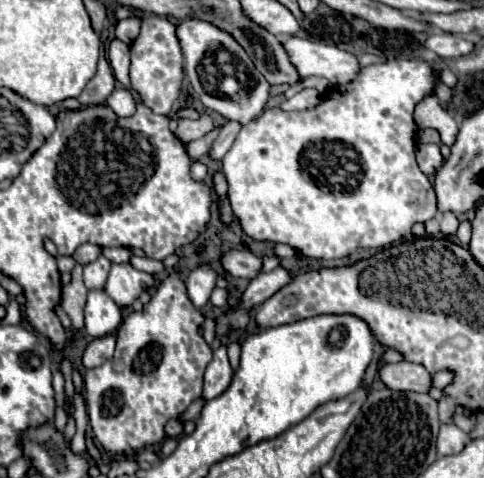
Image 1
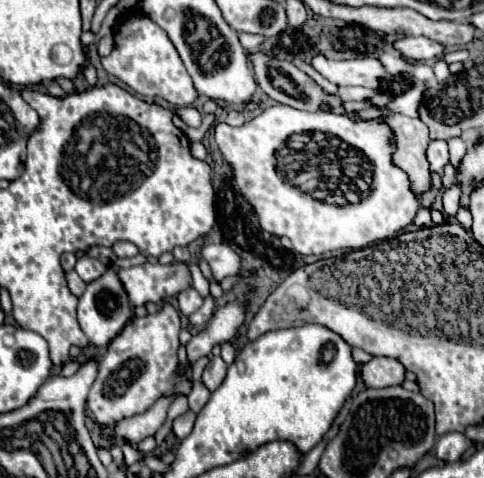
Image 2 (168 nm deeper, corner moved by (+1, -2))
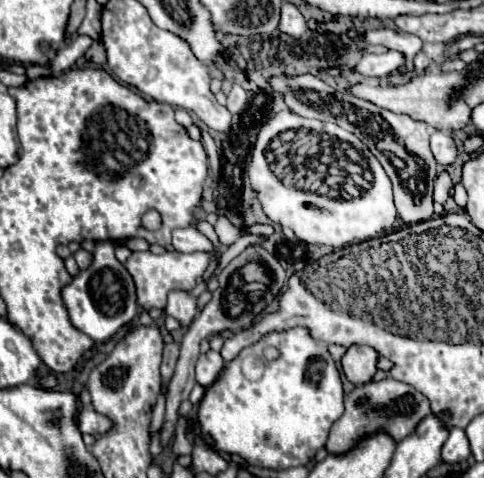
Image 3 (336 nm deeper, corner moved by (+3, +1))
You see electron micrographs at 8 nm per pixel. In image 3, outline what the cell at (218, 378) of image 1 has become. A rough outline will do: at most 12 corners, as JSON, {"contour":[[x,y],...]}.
{"contour":[[217,351],[197,361],[197,383],[209,387],[225,361]]}

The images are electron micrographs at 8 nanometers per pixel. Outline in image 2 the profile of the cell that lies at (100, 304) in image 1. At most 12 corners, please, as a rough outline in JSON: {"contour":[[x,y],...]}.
{"contour":[[113,266],[87,284],[77,320],[107,346],[133,318]]}

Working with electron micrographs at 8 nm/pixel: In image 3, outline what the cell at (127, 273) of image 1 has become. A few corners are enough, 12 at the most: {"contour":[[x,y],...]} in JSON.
{"contour":[[131,253],[141,309],[163,309],[191,291],[211,253]]}

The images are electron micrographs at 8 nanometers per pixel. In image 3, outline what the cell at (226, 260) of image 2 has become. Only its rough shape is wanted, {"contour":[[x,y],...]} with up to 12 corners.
{"contour":[[195,227],[175,229],[181,253],[211,253],[213,243]]}

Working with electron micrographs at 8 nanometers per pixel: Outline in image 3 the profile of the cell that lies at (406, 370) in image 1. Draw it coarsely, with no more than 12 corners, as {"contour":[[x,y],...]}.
{"contour":[[353,345],[343,355],[343,373],[355,385],[377,373],[373,347]]}

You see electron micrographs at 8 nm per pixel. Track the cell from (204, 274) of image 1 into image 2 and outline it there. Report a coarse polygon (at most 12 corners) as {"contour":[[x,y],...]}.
{"contour":[[195,288],[179,292],[179,314],[189,316],[203,304]]}

